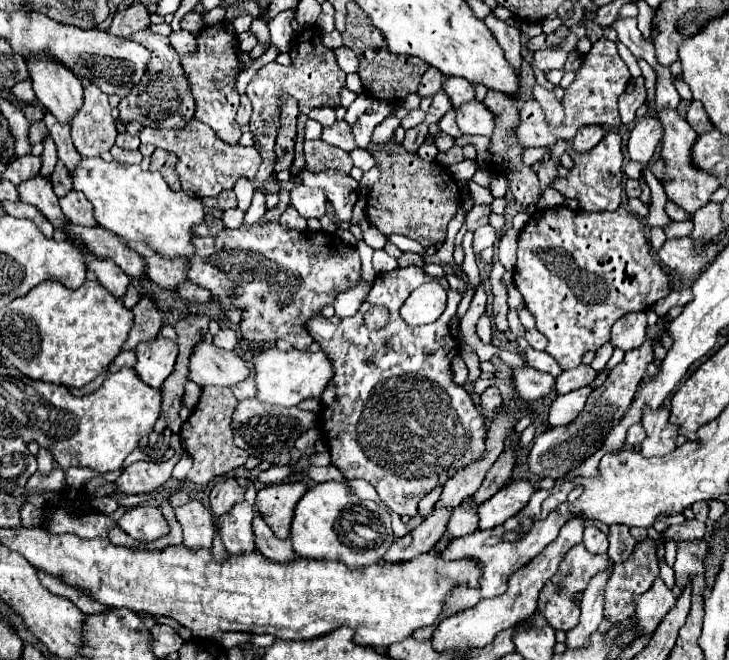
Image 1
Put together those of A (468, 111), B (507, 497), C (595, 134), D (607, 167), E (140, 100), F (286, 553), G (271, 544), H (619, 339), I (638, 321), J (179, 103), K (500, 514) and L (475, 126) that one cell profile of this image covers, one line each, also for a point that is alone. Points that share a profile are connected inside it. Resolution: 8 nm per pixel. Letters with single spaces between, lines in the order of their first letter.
A L
B K
C
D
E J
F G
H I

